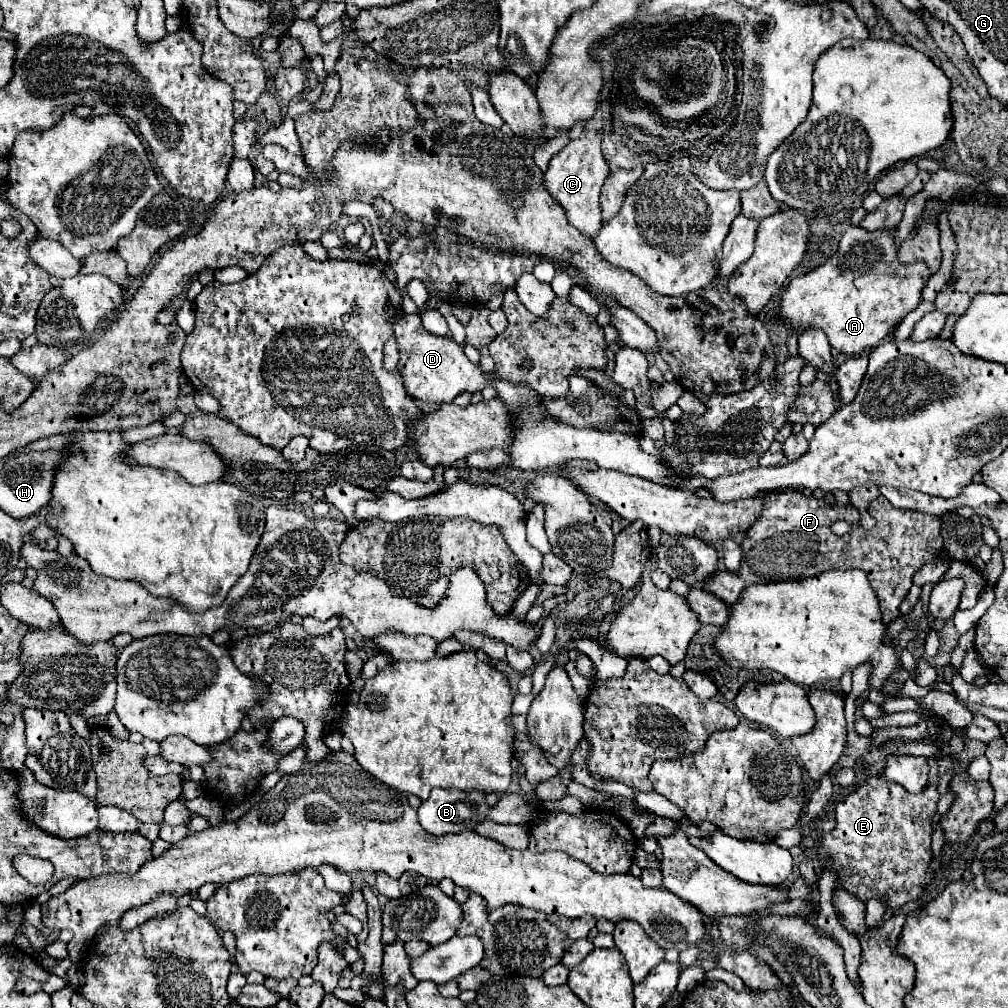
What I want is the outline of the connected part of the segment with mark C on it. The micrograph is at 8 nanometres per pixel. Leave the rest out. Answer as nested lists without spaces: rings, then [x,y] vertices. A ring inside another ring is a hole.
[[[598,111],[594,115],[592,121],[588,121],[584,125],[584,133],[580,135],[580,139],[570,141],[560,153],[556,153],[550,163],[548,169],[544,171],[544,187],[546,191],[562,205],[562,209],[566,211],[566,219],[572,227],[576,227],[580,233],[584,233],[586,237],[596,237],[600,225],[600,189],[608,177],[608,163],[602,157],[600,151],[600,133],[602,133],[602,113]]]

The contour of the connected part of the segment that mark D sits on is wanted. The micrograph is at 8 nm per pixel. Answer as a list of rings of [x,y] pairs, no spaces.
[[[400,313],[394,321],[396,341],[400,349],[400,363],[406,391],[424,403],[452,403],[460,393],[478,393],[486,385],[490,385],[490,377],[498,377],[496,373],[482,371],[480,363],[470,363],[468,357],[462,351],[462,345],[458,345],[452,337],[438,337],[430,335],[424,327],[418,315],[406,315]]]

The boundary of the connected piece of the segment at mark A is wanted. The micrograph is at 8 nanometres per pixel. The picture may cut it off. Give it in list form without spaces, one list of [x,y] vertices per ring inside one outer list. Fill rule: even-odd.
[[[850,227],[840,239],[838,251],[824,265],[794,277],[788,283],[788,287],[782,291],[782,299],[778,307],[780,321],[796,333],[802,333],[804,329],[822,329],[830,345],[844,355],[862,355],[874,349],[878,343],[882,343],[884,337],[888,337],[888,333],[892,333],[892,327],[898,321],[902,321],[912,309],[918,307],[922,287],[930,279],[930,271],[926,263],[922,261],[914,265],[898,263],[894,237],[896,231],[874,233],[860,227]]]

